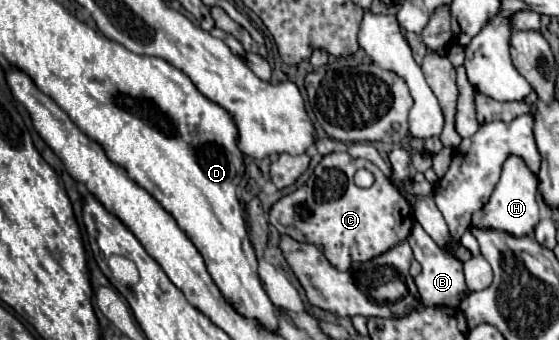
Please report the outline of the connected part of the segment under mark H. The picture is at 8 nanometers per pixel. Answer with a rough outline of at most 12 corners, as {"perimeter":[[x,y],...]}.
{"perimeter":[[511,154],[473,226],[527,236],[539,222],[537,176]]}

